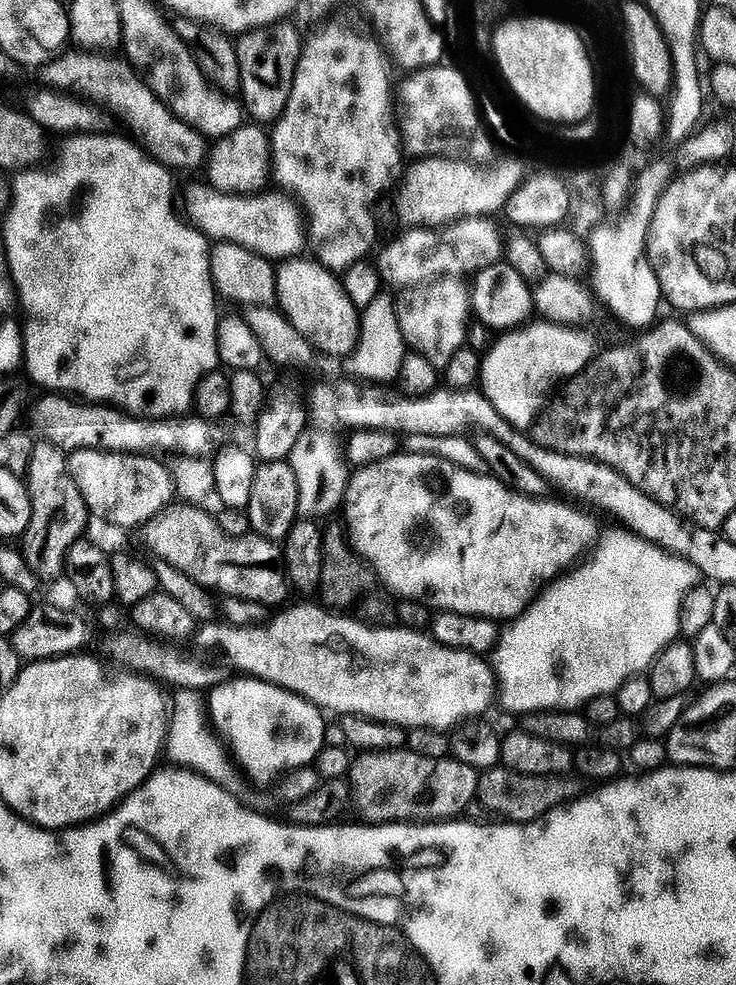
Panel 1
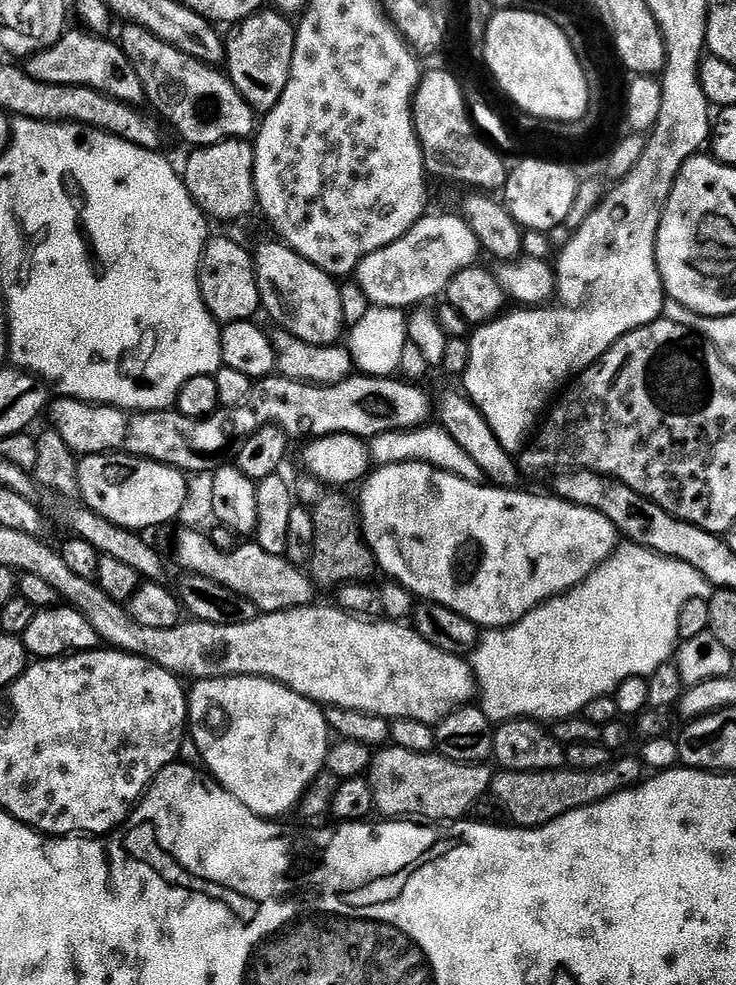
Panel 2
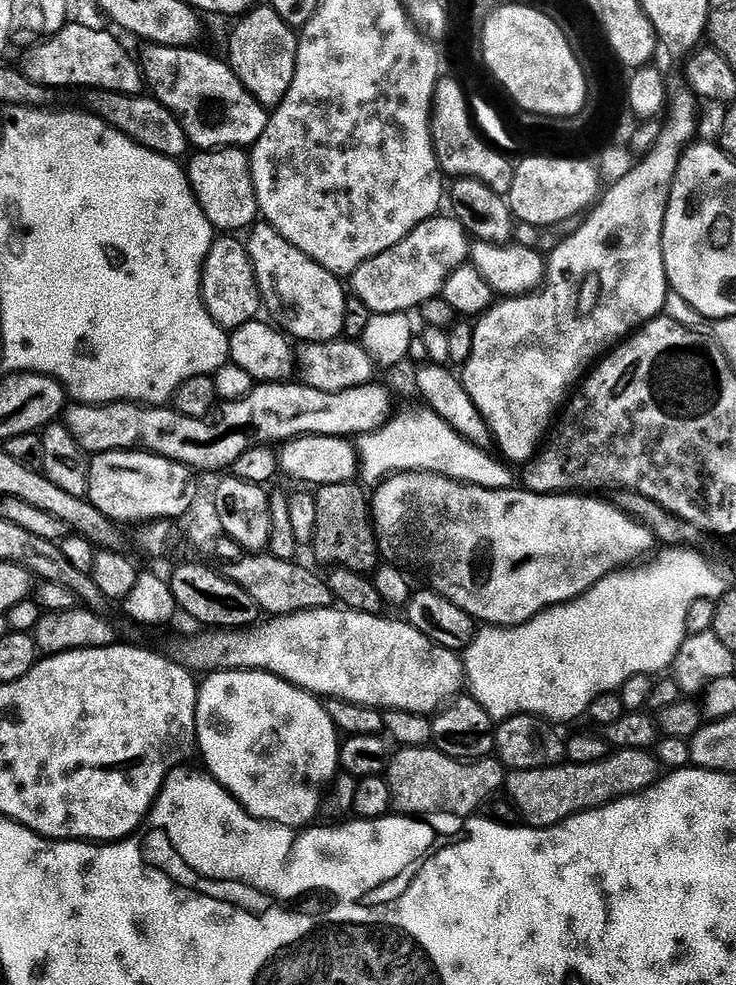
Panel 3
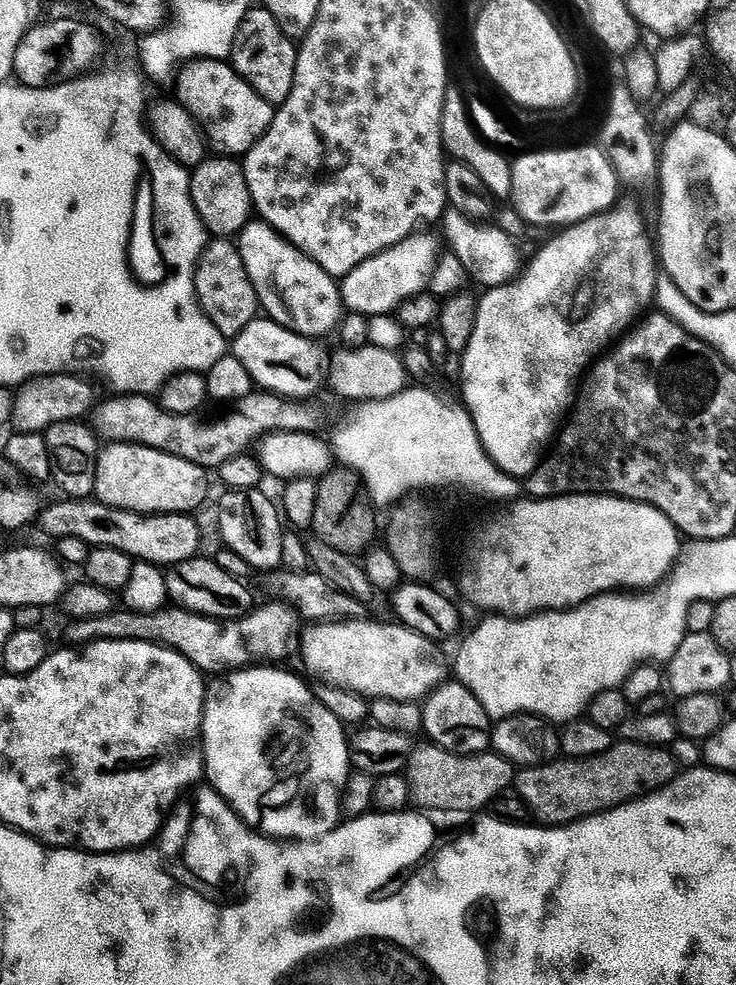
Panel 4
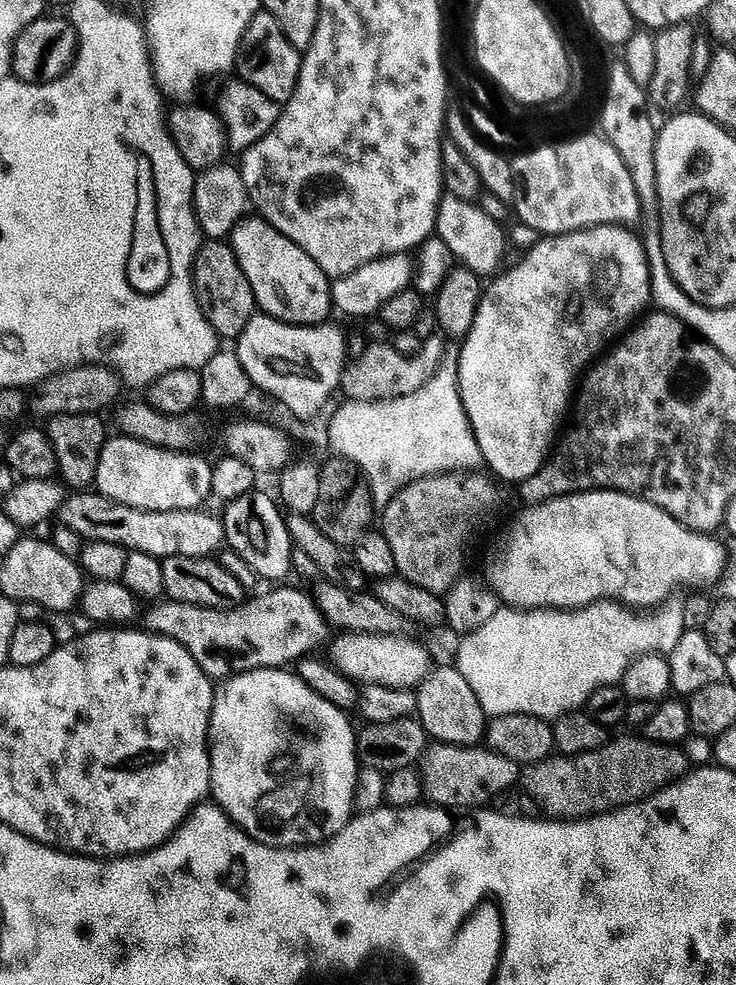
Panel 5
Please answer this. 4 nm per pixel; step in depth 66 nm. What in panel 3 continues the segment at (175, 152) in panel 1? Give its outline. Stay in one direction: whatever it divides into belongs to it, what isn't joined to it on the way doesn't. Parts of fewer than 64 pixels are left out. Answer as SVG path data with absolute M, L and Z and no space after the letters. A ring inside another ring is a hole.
M68 22L64 28L52 36L41 39L24 56L22 71L30 82L43 88L59 90L63 84L77 84L87 90L101 92L125 92L128 96L139 96L146 85L138 67L138 60L124 49L124 44L116 36L91 28L88 24Z

